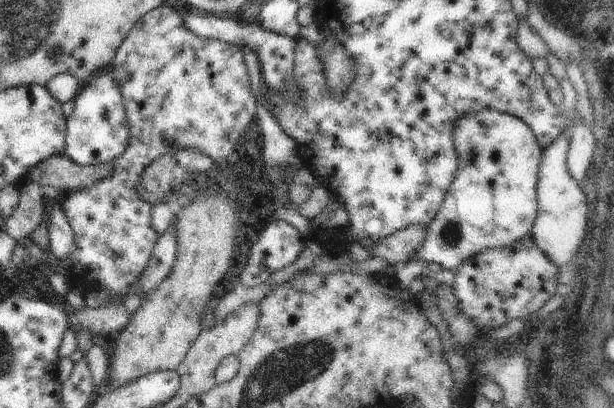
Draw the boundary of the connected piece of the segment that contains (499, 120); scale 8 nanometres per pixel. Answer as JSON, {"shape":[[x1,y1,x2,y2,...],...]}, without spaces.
{"shape":[[484,108,482,111,472,112,466,114,464,117,460,117,458,121,454,121,454,149,458,154,458,167,456,175,446,192,444,201,436,214,436,217,429,223,426,241,422,244,422,247,416,252,413,259,418,261,427,261,433,268,447,268,450,271,456,271,458,265,460,265,467,257,473,256,474,254,480,253,483,249,488,248,501,248,514,241,521,240,522,237,532,236,531,231,535,224,537,216,537,183,538,183,538,172,543,149,538,143,536,134,533,129,526,125,525,121,522,121,518,116,514,116,508,112,501,112,495,109]]}

